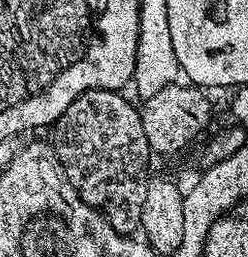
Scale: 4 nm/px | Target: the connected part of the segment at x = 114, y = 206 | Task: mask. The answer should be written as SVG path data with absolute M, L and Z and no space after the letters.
M90 88L88 92L82 92L73 102L69 102L69 110L65 110L65 114L55 121L53 147L68 182L84 202L96 212L102 212L113 230L120 234L135 234L140 231L141 210L149 179L147 163L153 160L153 153L145 138L140 109L134 108L123 94L122 91L109 88Z

